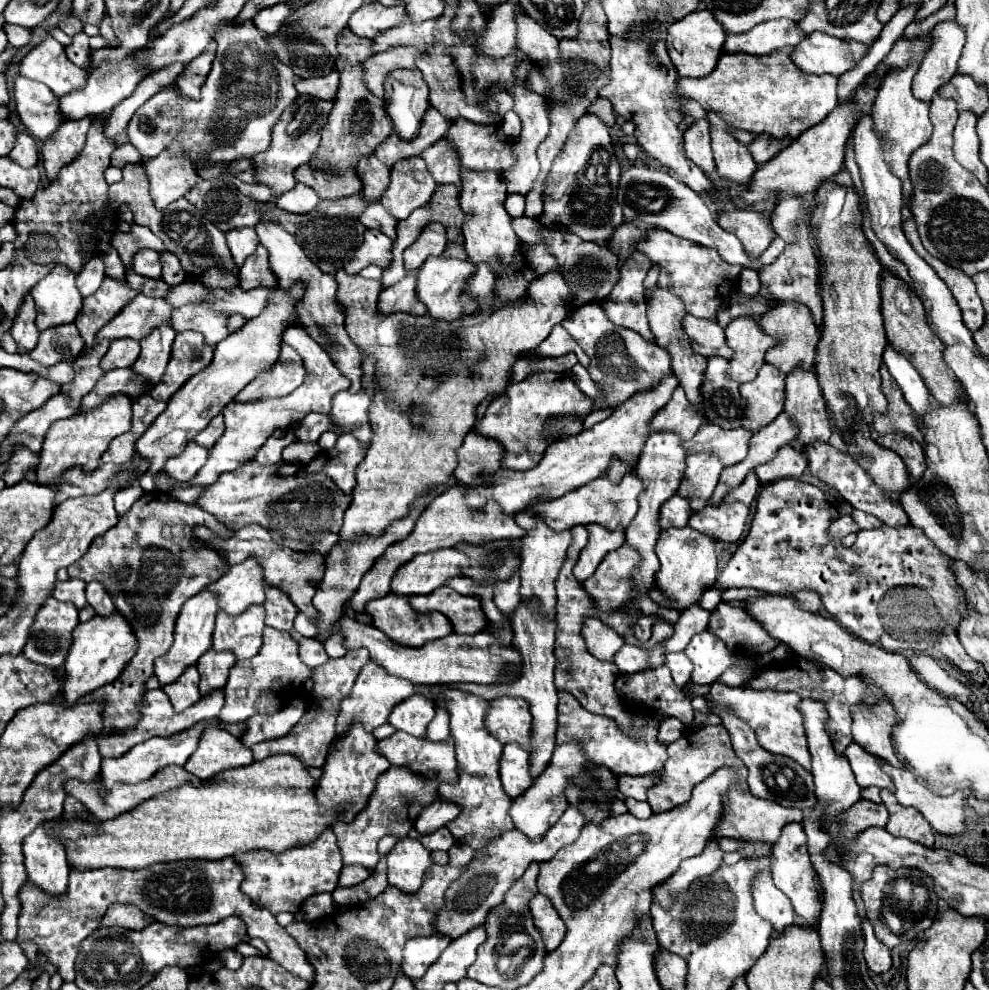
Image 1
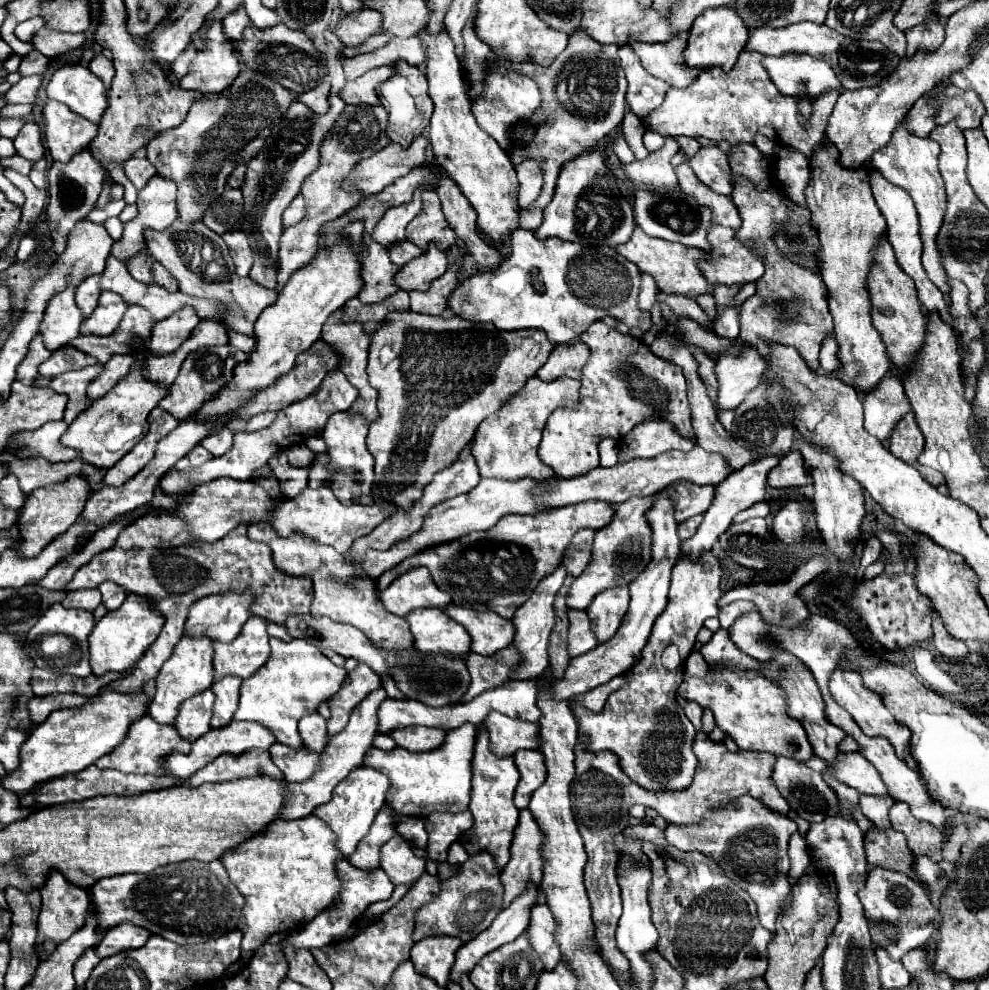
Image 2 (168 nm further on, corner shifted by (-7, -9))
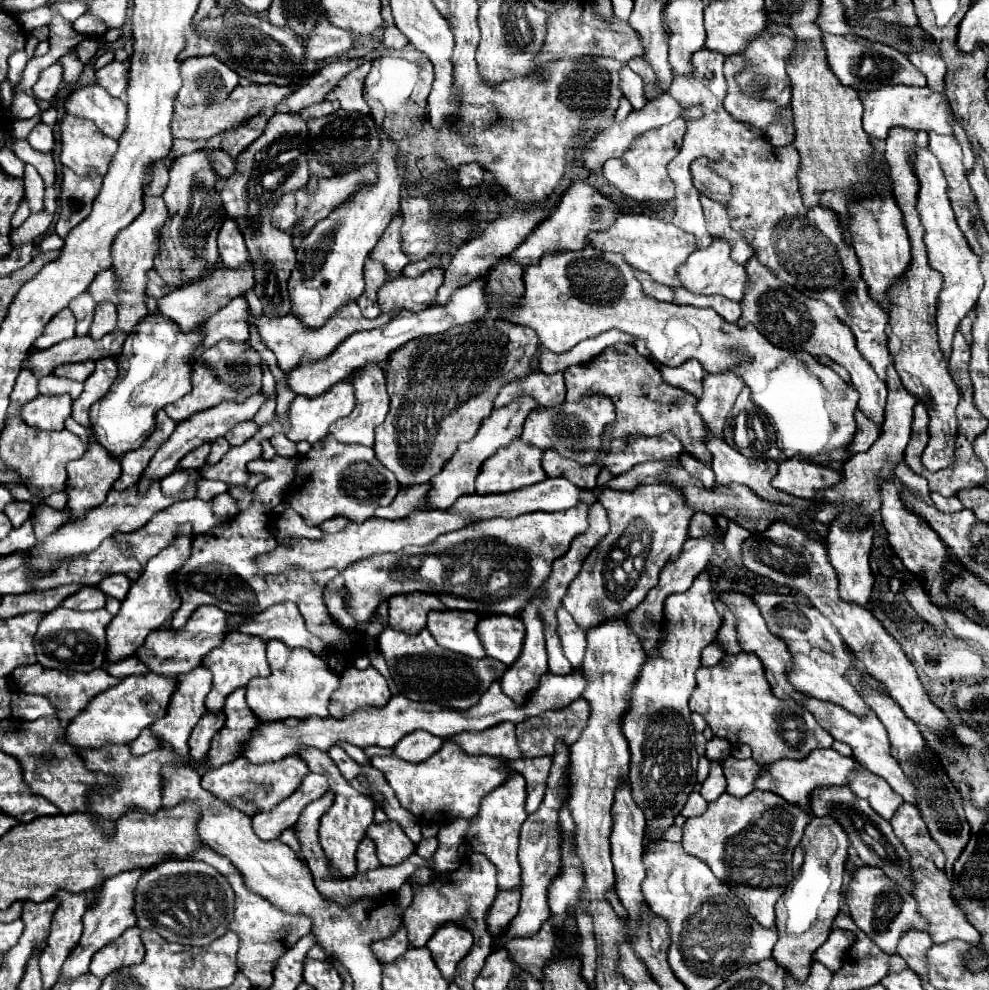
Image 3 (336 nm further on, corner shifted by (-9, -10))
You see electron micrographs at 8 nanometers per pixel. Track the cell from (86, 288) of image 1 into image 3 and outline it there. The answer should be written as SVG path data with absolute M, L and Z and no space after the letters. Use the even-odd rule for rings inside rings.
M82 293L82 295L78 295L76 299L70 301L68 309L76 317L76 335L78 337L88 333L92 317L94 317L94 307L96 307L96 303L92 301L92 297L88 297L88 293Z

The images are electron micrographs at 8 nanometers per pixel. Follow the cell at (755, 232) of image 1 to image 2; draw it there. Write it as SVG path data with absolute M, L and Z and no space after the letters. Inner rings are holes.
M710 228L710 242L714 244L712 260L700 268L712 284L746 284L764 274L764 260L744 246L732 228Z

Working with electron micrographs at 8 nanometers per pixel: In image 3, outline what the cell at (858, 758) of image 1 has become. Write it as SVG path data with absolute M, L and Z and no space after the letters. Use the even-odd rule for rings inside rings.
M814 749L808 757L804 757L800 761L780 759L780 761L774 761L770 765L764 765L754 779L754 789L772 791L772 793L778 793L780 797L784 797L786 801L806 805L810 793L816 787L848 785L846 777L848 777L850 769L854 769L854 767L856 767L856 761L852 757L840 757L840 753L836 753L834 749Z

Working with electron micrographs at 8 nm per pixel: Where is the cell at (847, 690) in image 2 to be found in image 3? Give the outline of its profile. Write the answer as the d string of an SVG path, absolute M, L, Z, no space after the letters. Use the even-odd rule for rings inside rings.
M760 593L754 597L754 601L758 601L760 611L764 611L768 629L786 643L792 655L792 669L788 681L796 691L808 693L822 701L838 703L858 715L870 711L864 699L844 679L844 671L852 667L852 657L846 653L838 629L818 609L808 607L790 595L778 595L778 593Z

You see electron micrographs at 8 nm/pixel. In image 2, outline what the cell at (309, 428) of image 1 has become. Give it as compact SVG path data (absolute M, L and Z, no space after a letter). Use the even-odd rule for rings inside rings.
M285 452L273 455L269 459L269 467L277 478L281 492L286 498L294 498L306 488L308 472L312 470L312 464L303 468L293 468L287 462Z

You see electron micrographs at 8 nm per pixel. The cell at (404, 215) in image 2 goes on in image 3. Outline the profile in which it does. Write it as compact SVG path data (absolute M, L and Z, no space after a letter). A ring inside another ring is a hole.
M402 215L394 217L392 225L388 225L378 245L370 253L370 257L380 261L388 273L402 273L402 269L408 265L408 257L404 257L404 253L400 251L400 225L402 225Z

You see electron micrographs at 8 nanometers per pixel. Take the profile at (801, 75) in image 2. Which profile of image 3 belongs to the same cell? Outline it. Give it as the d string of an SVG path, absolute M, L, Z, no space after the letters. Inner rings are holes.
M764 29L758 33L756 39L750 41L750 45L740 53L748 59L748 65L736 75L736 83L746 95L764 97L770 101L776 101L778 105L790 105L790 79L786 73L786 59L790 51L794 49L794 39L786 33L772 33Z

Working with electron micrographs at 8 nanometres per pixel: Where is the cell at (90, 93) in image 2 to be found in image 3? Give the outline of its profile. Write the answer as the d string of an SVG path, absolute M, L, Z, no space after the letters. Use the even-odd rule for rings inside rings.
M98 83L74 91L66 101L66 113L92 121L112 139L120 139L128 123L126 103L108 95Z

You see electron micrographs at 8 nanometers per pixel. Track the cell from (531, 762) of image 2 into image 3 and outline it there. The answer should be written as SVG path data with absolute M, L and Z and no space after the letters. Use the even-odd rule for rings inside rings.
M446 741L436 755L420 765L412 765L396 755L388 757L372 757L370 765L380 769L388 783L392 785L400 805L408 809L412 815L422 817L426 821L452 821L458 817L472 819L478 811L480 799L501 785L510 773L518 773L526 779L528 799L526 809L534 813L540 807L540 801L546 793L546 779L552 765L552 757L536 757L536 759L503 759L488 755L468 755L460 751L454 741Z

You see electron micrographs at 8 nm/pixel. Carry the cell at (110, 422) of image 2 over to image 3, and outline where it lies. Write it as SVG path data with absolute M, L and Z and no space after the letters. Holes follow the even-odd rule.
M146 315L132 329L132 333L124 341L124 345L116 357L116 363L122 363L122 365L118 365L118 377L116 377L112 389L106 393L106 397L96 401L90 409L90 423L94 429L94 439L100 445L104 445L110 455L122 457L126 451L138 449L150 437L150 433L154 429L154 415L162 407L178 401L180 397L184 397L192 389L190 375L192 375L194 349L200 345L202 337L204 337L204 333L200 327L186 331L186 333L184 331L180 333L180 327L166 315Z

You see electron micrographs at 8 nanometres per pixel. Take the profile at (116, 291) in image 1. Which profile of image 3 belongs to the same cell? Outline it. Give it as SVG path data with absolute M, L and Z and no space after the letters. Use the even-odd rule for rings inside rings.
M112 303L98 305L94 311L94 321L90 325L88 335L92 339L100 339L106 333L112 333L114 329L116 329L116 305L112 305Z

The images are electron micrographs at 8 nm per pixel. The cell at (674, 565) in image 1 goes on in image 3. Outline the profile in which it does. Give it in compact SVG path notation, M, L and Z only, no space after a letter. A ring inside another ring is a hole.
M700 573L692 587L666 599L668 631L660 643L660 655L648 657L640 679L632 691L630 711L624 715L622 731L630 745L630 785L632 799L646 817L644 845L662 841L664 831L674 825L680 809L696 783L698 753L694 749L694 729L690 723L688 701L696 687L696 671L700 667L700 653L716 639L718 611L714 607L714 593L708 573Z

